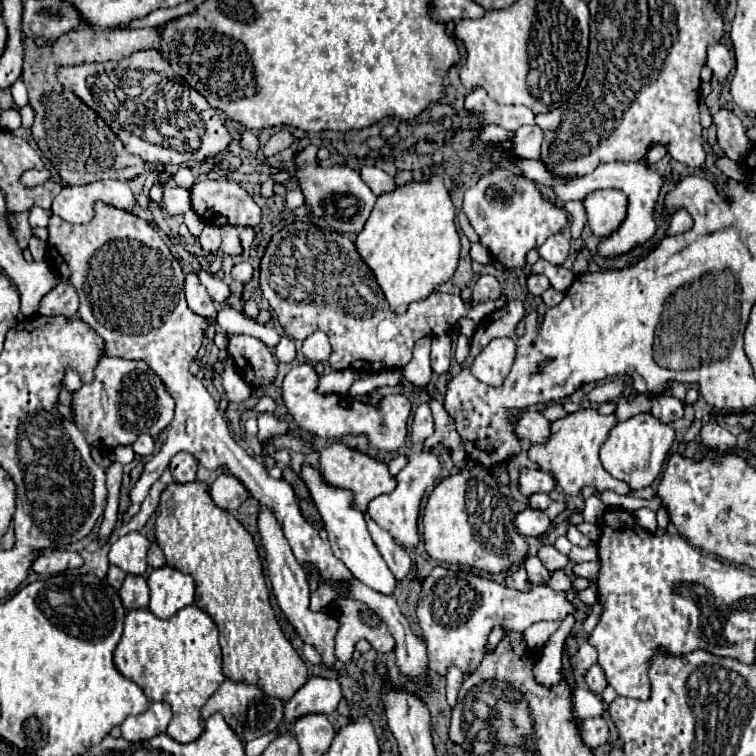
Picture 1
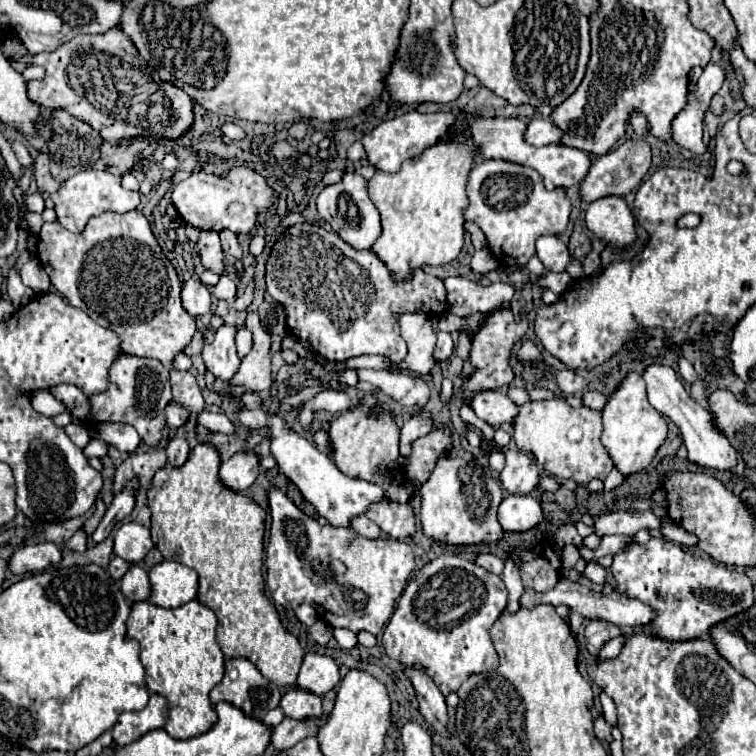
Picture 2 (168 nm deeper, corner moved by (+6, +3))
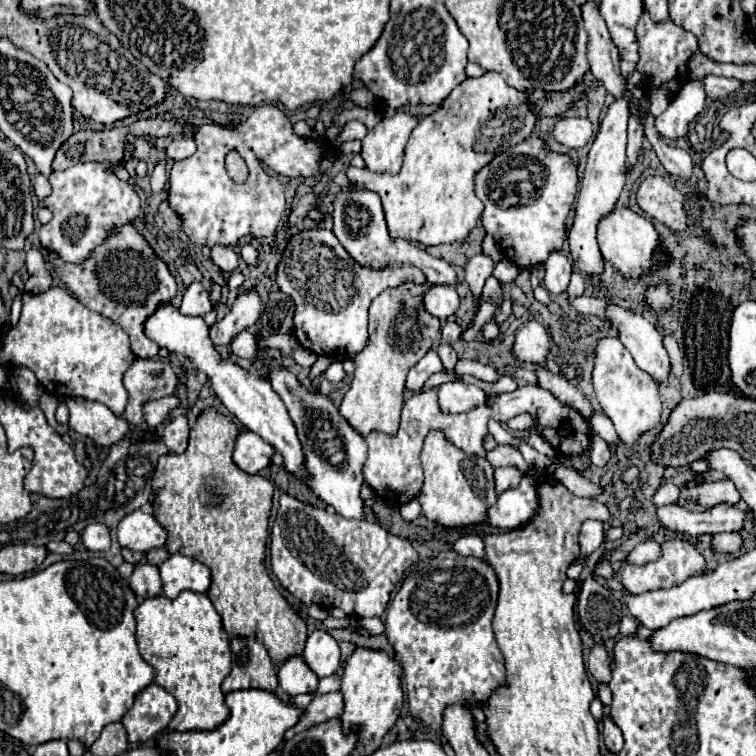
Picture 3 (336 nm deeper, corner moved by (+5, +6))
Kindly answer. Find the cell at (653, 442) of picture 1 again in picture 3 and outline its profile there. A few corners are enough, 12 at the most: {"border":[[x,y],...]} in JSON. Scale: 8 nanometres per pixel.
{"border":[[618,337],[598,339],[594,391],[620,441],[660,419],[658,385]]}

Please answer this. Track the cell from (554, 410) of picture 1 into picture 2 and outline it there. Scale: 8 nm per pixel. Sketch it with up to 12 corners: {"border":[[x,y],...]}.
{"border":[[511,388],[507,392],[515,404],[531,402],[525,388]]}

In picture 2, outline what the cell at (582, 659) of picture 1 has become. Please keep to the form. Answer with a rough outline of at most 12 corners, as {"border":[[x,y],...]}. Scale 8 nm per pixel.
{"border":[[625,636],[613,638],[600,650],[598,659],[617,657],[625,643]]}

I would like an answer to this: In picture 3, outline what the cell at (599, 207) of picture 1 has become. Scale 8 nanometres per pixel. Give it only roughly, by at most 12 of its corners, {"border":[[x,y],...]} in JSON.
{"border":[[626,207],[600,221],[604,259],[632,281],[670,259],[656,227]]}

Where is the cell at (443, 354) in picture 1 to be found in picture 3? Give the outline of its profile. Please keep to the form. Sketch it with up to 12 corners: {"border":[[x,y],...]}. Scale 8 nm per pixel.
{"border":[[448,319],[442,327],[442,339],[454,345],[462,335],[462,327]]}

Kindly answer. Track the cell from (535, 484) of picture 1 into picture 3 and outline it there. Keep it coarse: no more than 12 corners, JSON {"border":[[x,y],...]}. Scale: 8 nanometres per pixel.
{"border":[[514,467],[494,469],[496,493],[514,489],[522,473]]}

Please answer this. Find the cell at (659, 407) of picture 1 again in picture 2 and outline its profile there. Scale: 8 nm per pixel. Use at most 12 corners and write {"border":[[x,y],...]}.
{"border":[[677,372],[643,374],[651,406],[681,428],[689,460],[733,470],[737,452]]}

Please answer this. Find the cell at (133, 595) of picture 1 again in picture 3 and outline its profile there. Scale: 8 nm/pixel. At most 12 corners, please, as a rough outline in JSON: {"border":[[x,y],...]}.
{"border":[[138,563],[128,583],[140,599],[162,595],[156,565]]}

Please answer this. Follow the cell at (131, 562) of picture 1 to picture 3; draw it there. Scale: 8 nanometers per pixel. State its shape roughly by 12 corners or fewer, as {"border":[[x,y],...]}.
{"border":[[136,509],[118,523],[118,543],[132,551],[166,545],[166,529]]}

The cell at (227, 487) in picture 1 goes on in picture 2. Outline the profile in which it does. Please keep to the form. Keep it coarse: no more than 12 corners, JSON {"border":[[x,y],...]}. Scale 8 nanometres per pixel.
{"border":[[239,452],[219,468],[233,492],[247,490],[259,474],[259,458]]}

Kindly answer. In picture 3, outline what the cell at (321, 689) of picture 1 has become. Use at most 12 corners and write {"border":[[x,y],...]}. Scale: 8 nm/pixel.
{"border":[[324,629],[308,635],[302,657],[318,677],[340,667],[338,641]]}

